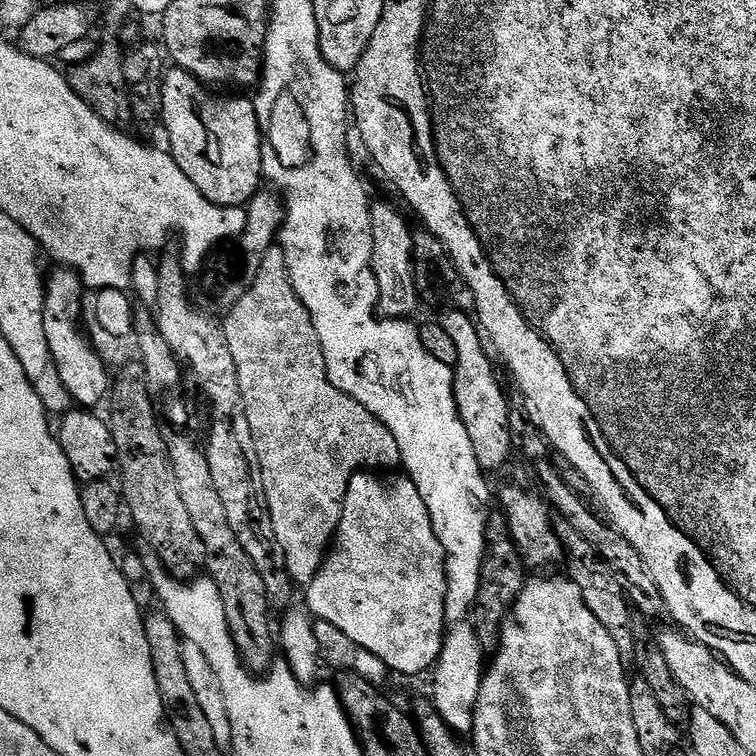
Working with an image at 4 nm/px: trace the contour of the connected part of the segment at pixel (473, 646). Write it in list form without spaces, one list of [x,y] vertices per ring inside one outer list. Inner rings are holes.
[[[456,622],[447,629],[444,645],[436,666],[431,673],[432,696],[436,712],[446,722],[446,726],[457,734],[471,733],[474,726],[474,706],[478,702],[478,690],[484,681],[486,671],[486,652],[480,647],[476,637],[476,629],[468,622]],[[485,656],[485,660],[484,660]]]

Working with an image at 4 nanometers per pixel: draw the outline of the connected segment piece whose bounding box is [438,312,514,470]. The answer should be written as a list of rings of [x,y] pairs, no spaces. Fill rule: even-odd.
[[[444,312],[438,316],[438,322],[444,327],[446,334],[450,334],[458,350],[458,362],[452,378],[456,409],[466,426],[466,434],[470,434],[470,446],[474,446],[474,454],[481,469],[489,470],[488,468],[502,467],[507,462],[508,455],[513,455],[514,449],[508,429],[510,407],[508,408],[507,402],[504,401],[504,392],[492,373],[492,364],[488,361],[489,349],[482,339],[481,329],[477,321],[469,316],[464,312]]]

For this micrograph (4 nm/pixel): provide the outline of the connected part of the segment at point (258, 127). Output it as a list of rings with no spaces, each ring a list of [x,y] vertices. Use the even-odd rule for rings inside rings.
[[[173,67],[171,70],[165,71],[164,85],[162,86],[162,106],[160,111],[162,113],[162,121],[164,120],[164,128],[168,131],[168,144],[173,158],[178,162],[178,166],[182,166],[182,170],[186,174],[186,178],[190,178],[190,182],[194,182],[194,186],[198,186],[198,190],[210,202],[221,204],[223,208],[238,208],[247,205],[256,192],[261,191],[262,188],[262,150],[260,145],[262,143],[262,120],[258,115],[258,109],[251,99],[239,100],[236,96],[215,96],[215,91],[209,90],[205,85],[201,84],[199,80],[195,80],[189,72],[184,72],[181,68]]]

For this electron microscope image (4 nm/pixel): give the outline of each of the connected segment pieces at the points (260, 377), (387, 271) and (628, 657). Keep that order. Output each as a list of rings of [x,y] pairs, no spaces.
[[[273,246],[266,250],[262,258],[261,268],[258,270],[253,284],[248,288],[248,293],[230,308],[228,314],[228,317],[223,317],[222,327],[226,334],[226,342],[230,346],[230,354],[234,358],[238,386],[244,399],[244,413],[250,422],[250,434],[254,438],[256,467],[258,469],[260,483],[264,489],[264,500],[268,503],[268,513],[272,519],[274,544],[278,549],[279,555],[282,557],[282,567],[287,572],[289,581],[296,586],[299,586],[299,584],[300,586],[306,586],[318,574],[321,566],[324,565],[324,557],[329,551],[330,545],[336,535],[336,528],[340,524],[340,508],[344,504],[344,495],[348,489],[350,478],[355,476],[357,472],[363,472],[365,470],[399,469],[401,463],[398,442],[394,442],[394,434],[390,430],[386,430],[384,423],[374,414],[370,414],[370,410],[366,410],[366,406],[354,402],[354,398],[342,394],[328,381],[326,362],[322,354],[322,346],[318,342],[318,334],[314,330],[314,322],[310,318],[310,314],[306,308],[302,306],[300,299],[296,297],[296,291],[290,282],[288,271],[286,270],[286,258],[284,257],[283,248]]]
[[[372,204],[372,273],[378,282],[378,312],[384,318],[408,318],[416,308],[418,293],[412,274],[412,233],[404,216],[392,204]]]
[[[559,521],[555,527],[555,532],[556,536],[560,539],[565,555],[569,555],[578,563],[568,574],[575,584],[579,586],[580,592],[583,594],[583,601],[586,602],[586,606],[589,607],[590,612],[598,618],[598,622],[601,622],[602,626],[606,627],[607,633],[610,634],[612,640],[614,640],[614,644],[618,648],[621,662],[626,666],[633,665],[636,660],[638,642],[633,636],[632,621],[634,616],[633,613],[630,614],[632,608],[625,597],[623,589],[617,584],[614,584],[612,577],[603,566],[603,563],[591,557],[593,555],[592,547],[568,523]]]

